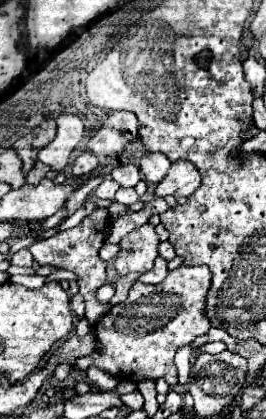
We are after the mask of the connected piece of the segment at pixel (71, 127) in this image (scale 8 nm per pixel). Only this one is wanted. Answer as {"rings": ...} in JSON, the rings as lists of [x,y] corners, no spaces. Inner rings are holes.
{"rings":[[[70,114],[58,116],[56,122],[58,122],[58,134],[48,146],[40,150],[38,160],[48,164],[56,172],[62,172],[70,160],[72,150],[84,138],[84,122],[80,120],[80,116],[70,116]]]}

